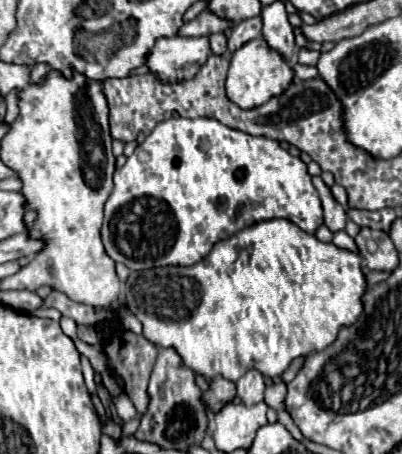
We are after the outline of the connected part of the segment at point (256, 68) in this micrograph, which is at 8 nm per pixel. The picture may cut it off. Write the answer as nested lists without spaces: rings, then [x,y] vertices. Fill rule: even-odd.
[[[260,36],[246,42],[242,48],[238,48],[232,54],[230,70],[226,78],[226,94],[234,104],[250,110],[250,108],[262,106],[272,96],[282,94],[292,84],[292,80],[294,80],[294,70],[290,68],[288,60],[280,52],[274,52],[274,48],[270,48],[266,40],[262,40]]]

